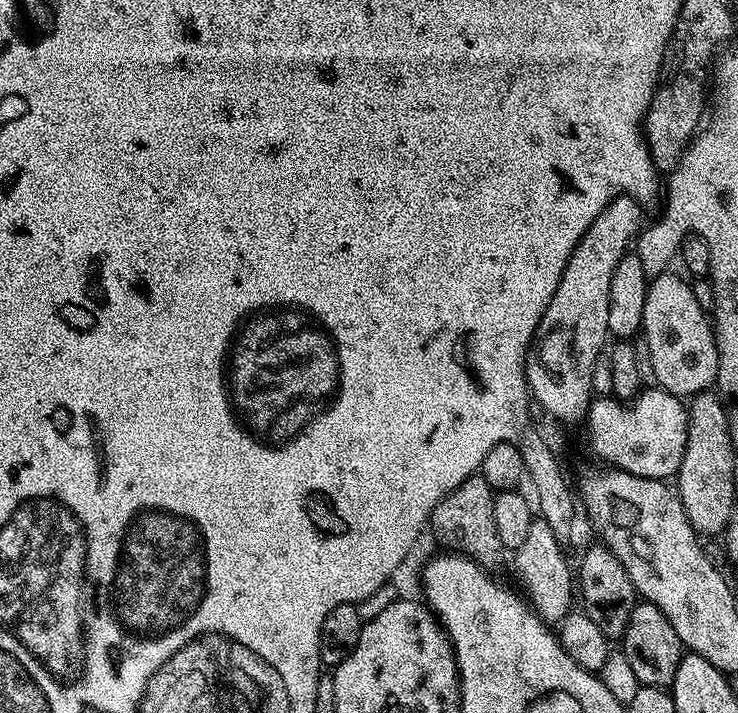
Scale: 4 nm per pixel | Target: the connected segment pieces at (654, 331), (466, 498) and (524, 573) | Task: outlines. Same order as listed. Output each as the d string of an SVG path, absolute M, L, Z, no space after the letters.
M669 270L663 272L661 276L654 276L649 279L648 293L646 294L646 306L644 307L644 323L642 325L642 339L647 342L650 350L650 363L654 366L654 378L657 385L663 388L665 392L674 394L681 398L691 397L693 394L705 391L709 386L715 385L716 375L718 374L718 350L716 349L716 333L714 331L713 321L710 319L709 313L704 312L704 308L700 305L700 300L696 297L696 292L683 280L680 276L675 276L675 271Z
M482 475L466 478L458 490L446 494L442 502L432 512L430 532L433 532L447 551L452 554L467 556L485 570L493 570L506 555L502 538L498 538L498 525L494 522L494 489Z
M536 516L532 519L525 541L513 553L514 566L527 594L529 607L548 626L561 622L574 604L574 576L570 574L563 552L563 545L556 540L548 522Z

